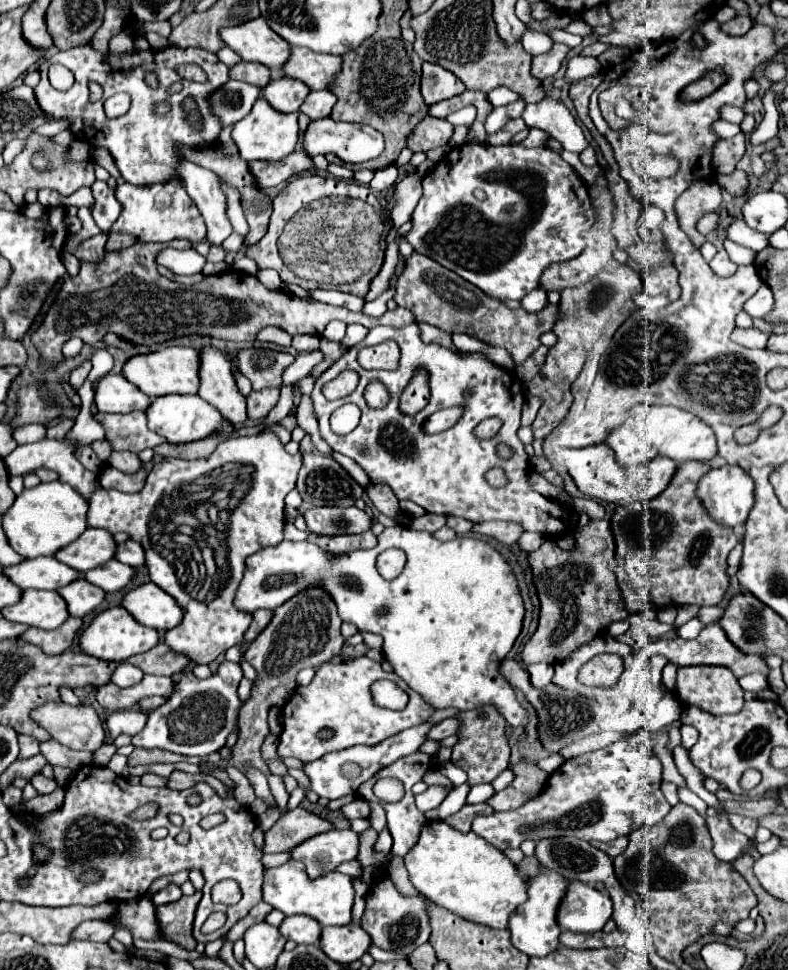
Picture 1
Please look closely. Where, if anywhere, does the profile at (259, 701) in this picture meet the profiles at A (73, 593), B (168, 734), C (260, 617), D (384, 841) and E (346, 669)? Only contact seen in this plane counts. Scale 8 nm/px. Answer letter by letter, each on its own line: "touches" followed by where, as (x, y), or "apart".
A: apart
B: touches (159, 749)
C: touches (263, 628)
D: apart
E: touches (290, 697)

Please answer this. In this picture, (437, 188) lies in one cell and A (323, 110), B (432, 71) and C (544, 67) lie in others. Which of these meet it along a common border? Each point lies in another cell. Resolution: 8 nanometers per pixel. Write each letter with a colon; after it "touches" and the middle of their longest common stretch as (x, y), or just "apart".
A: apart
B: apart
C: apart

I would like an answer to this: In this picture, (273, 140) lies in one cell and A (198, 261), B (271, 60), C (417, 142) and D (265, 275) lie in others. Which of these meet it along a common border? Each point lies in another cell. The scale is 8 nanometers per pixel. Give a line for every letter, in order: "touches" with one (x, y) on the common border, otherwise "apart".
A: apart
B: apart
C: apart
D: apart

